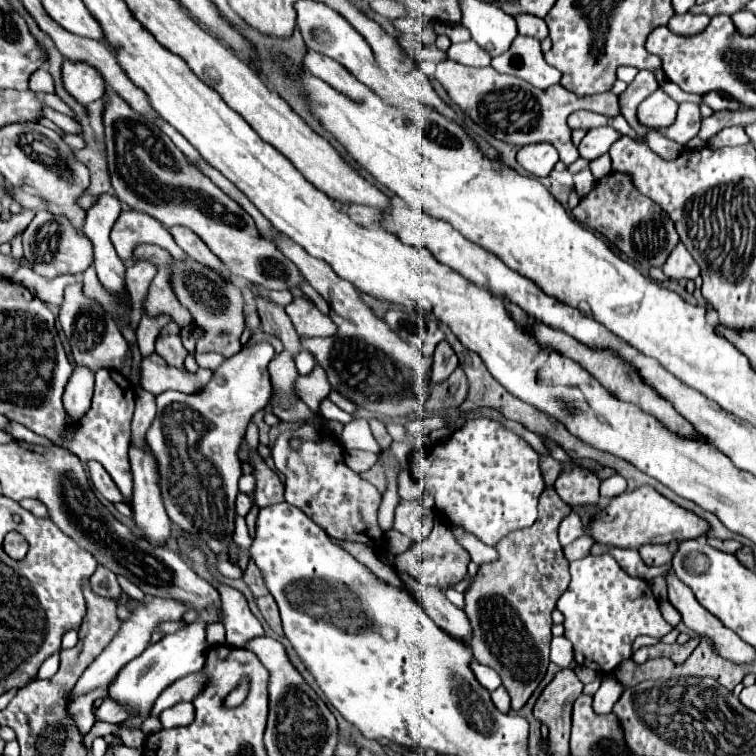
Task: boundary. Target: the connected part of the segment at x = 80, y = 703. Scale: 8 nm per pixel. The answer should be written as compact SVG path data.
M109 685L105 687L99 687L99 689L93 689L85 695L79 695L77 699L71 701L69 705L69 713L71 717L75 719L77 727L83 731L83 733L89 733L93 723L95 723L95 717L93 717L93 703L97 699L105 699L109 695Z

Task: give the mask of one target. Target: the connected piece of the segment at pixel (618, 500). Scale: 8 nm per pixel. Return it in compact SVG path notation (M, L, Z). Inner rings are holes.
M643 485L635 491L625 491L611 499L609 507L601 509L599 515L591 523L593 539L603 547L623 547L623 549L639 549L645 543L667 545L681 539L699 539L709 533L709 523L663 497L651 485Z

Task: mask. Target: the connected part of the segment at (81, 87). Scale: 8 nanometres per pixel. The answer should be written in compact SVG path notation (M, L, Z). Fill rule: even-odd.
M63 61L63 83L65 89L81 103L89 105L93 101L99 101L105 95L105 79L101 73L83 61Z

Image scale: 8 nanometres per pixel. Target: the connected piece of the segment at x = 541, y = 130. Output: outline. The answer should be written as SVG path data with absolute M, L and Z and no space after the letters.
M447 59L443 63L437 63L435 77L447 89L449 97L461 107L461 111L467 113L489 135L517 147L525 147L529 143L543 143L543 141L553 143L565 165L571 165L573 161L579 159L577 147L571 141L571 129L567 125L567 117L573 111L587 109L603 113L609 119L621 113L619 97L615 93L601 93L597 97L577 99L571 93L567 93L567 89L559 83L549 89L537 89L531 83L513 75L503 75L493 67L475 69Z

